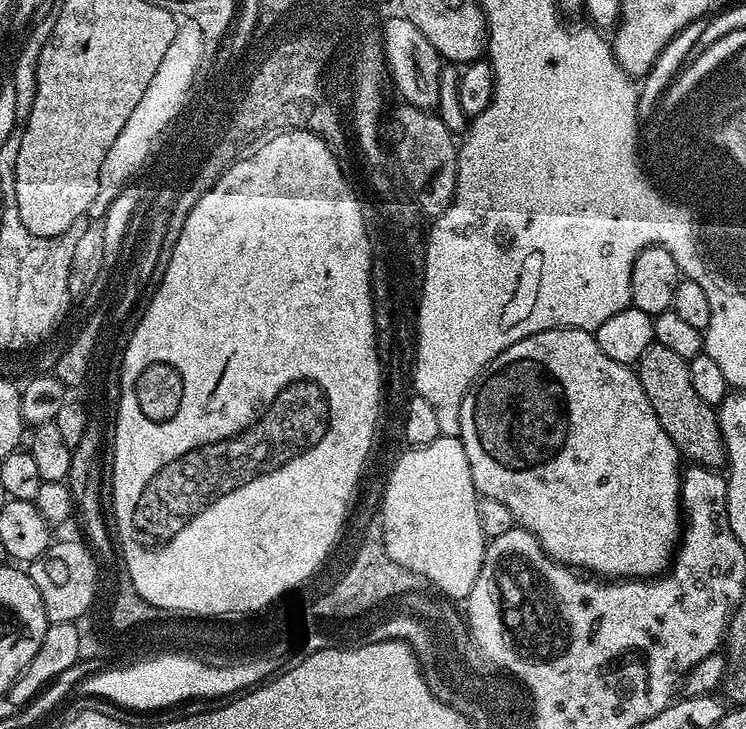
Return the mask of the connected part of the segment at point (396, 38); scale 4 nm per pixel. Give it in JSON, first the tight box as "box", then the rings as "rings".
{"box":[382,14,446,110],"rings":[[[395,14],[382,24],[382,39],[384,42],[384,63],[387,75],[390,77],[391,87],[403,90],[409,100],[413,100],[413,108],[435,110],[438,106],[438,88],[440,86],[440,71],[446,67],[445,61],[430,46],[430,41],[414,22],[410,22],[404,15]]]}

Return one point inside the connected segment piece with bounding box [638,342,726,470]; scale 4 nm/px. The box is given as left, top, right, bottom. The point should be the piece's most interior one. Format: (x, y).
(694, 426)

